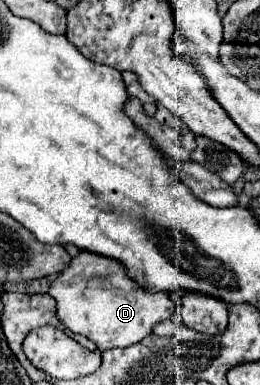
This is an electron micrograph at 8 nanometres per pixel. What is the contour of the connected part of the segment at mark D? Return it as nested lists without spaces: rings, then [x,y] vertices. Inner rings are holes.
[[[80,251],[80,255],[72,259],[70,267],[56,277],[48,293],[58,303],[58,319],[72,333],[80,333],[96,343],[100,353],[112,347],[128,347],[138,343],[152,333],[156,323],[166,321],[176,313],[176,305],[168,293],[146,293],[126,277],[126,269],[118,261],[84,251]],[[92,277],[114,277],[118,287],[90,289],[88,279]]]

